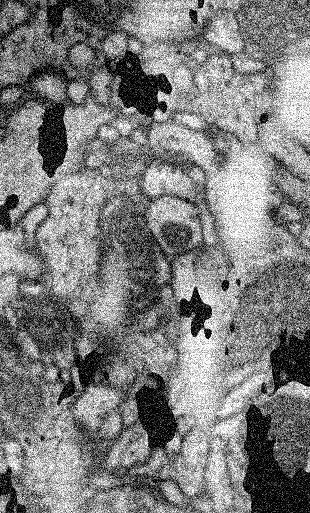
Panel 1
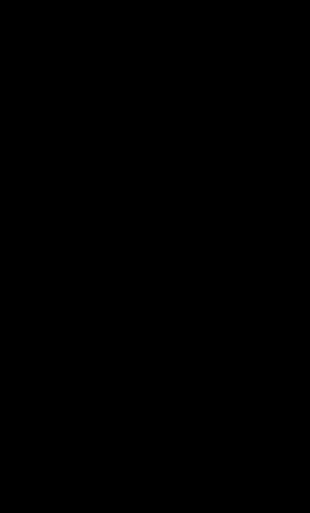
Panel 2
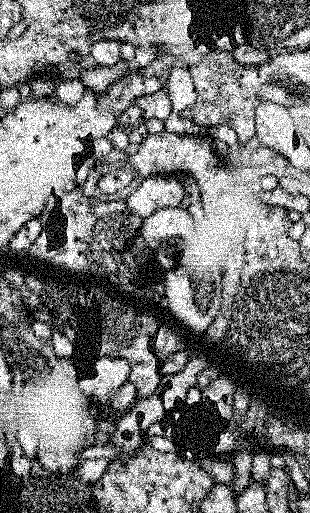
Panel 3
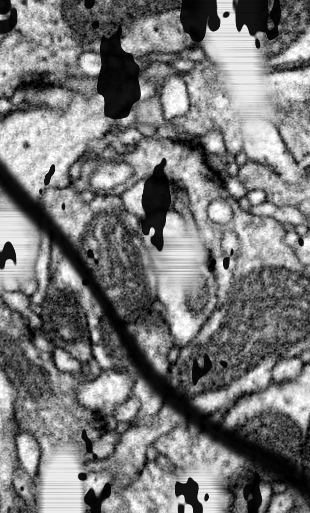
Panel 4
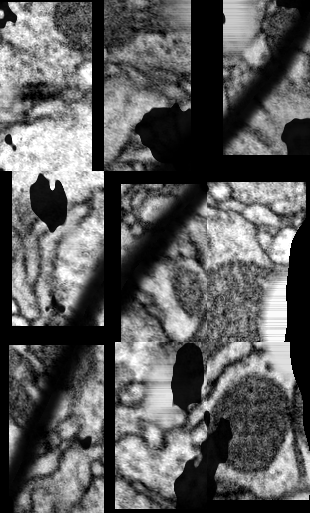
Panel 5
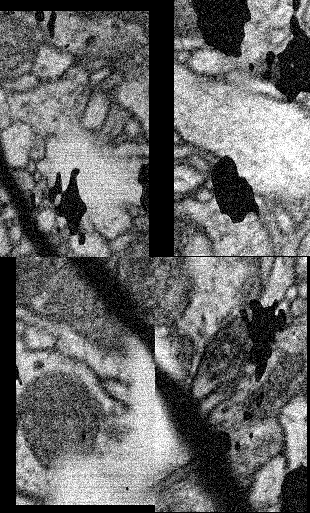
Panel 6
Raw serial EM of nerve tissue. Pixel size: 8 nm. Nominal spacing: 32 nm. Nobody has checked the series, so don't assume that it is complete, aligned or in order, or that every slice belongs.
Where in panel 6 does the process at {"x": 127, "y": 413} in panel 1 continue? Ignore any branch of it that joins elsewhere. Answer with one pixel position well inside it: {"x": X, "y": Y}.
{"x": 187, "y": 271}

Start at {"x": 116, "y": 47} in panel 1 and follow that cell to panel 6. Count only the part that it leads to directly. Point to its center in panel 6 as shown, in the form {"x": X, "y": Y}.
{"x": 211, "y": 62}

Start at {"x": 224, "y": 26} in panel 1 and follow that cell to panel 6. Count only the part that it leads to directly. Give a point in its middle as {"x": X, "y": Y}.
{"x": 49, "y": 66}

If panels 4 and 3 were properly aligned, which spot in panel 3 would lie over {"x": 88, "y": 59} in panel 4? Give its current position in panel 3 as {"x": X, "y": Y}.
{"x": 99, "y": 48}

